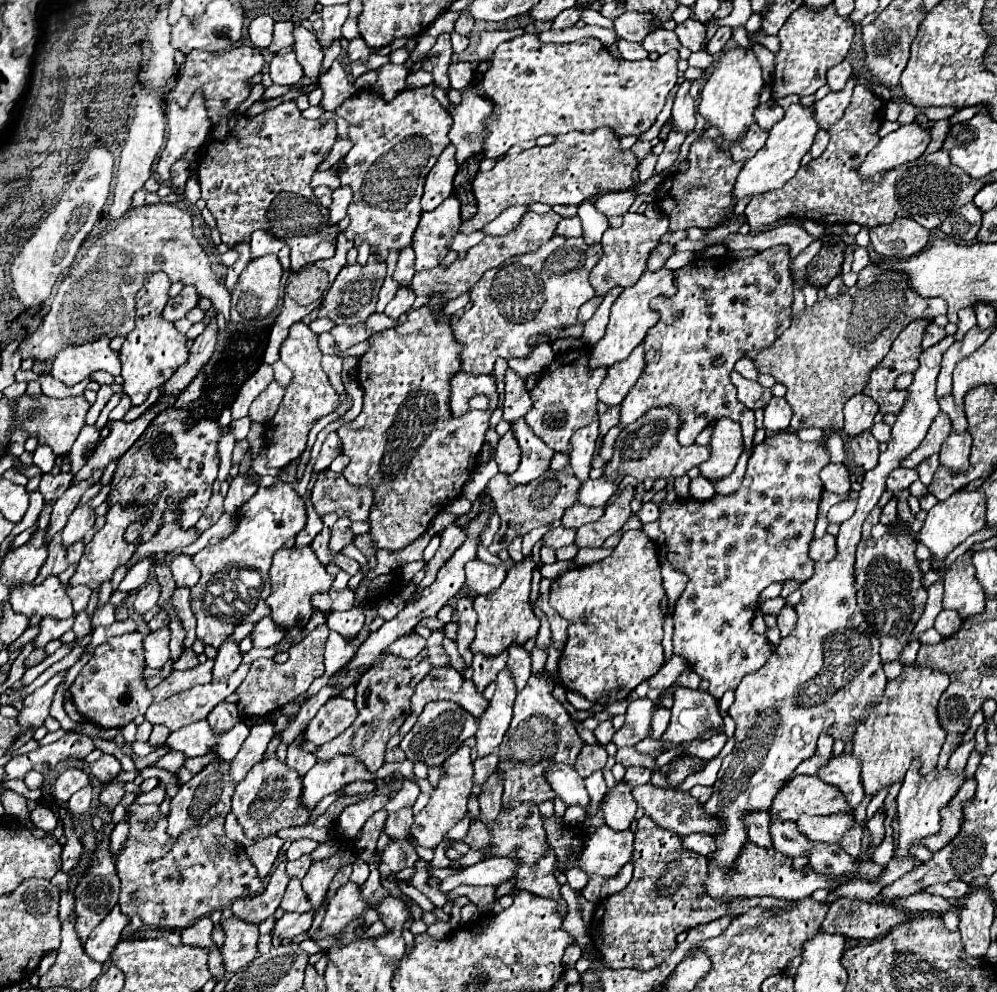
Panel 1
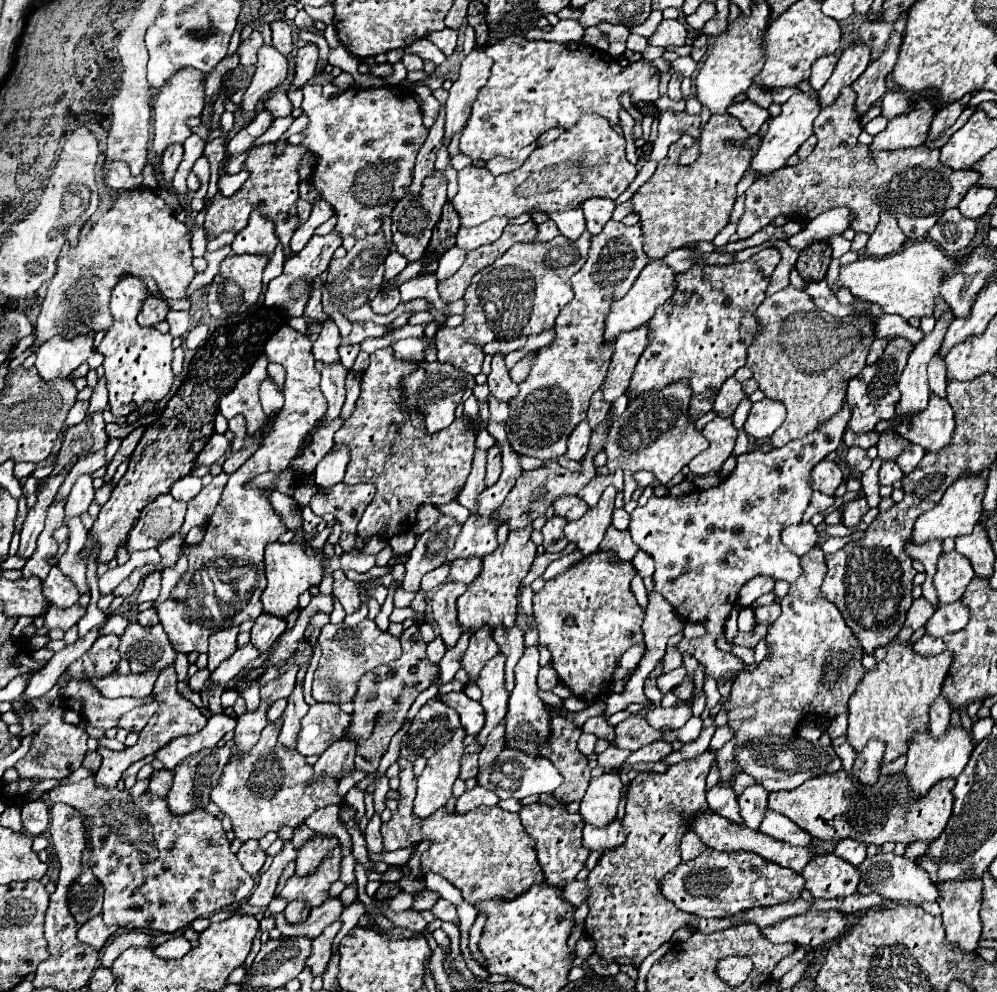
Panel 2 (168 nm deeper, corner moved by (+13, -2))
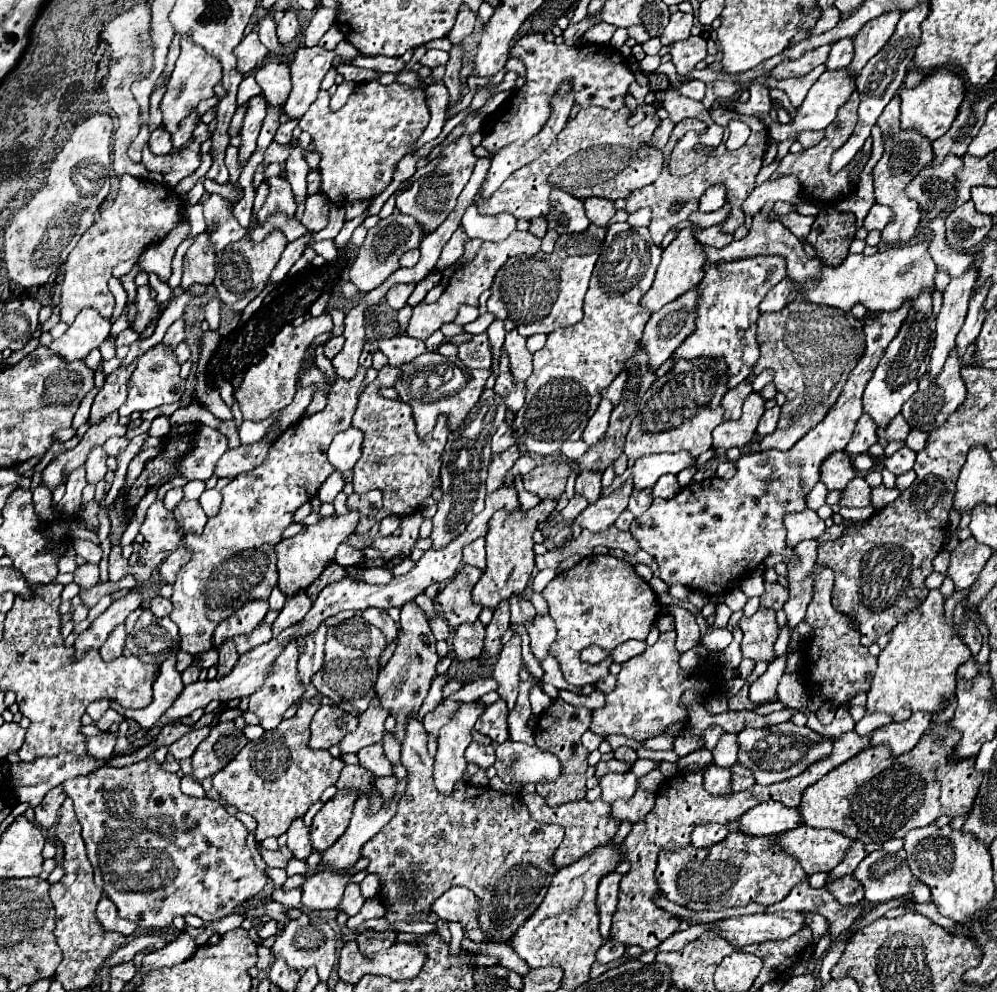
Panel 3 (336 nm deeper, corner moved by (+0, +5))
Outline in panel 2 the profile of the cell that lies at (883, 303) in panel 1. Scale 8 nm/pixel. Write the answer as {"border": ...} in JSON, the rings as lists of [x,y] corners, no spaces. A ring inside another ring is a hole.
{"border":[[[787,286],[785,290],[769,296],[763,300],[763,304],[757,308],[757,322],[761,324],[761,332],[755,336],[753,344],[749,346],[749,358],[747,358],[747,368],[753,370],[755,380],[759,382],[759,390],[773,400],[779,400],[785,410],[787,418],[781,424],[781,428],[771,436],[771,446],[781,448],[789,440],[803,438],[805,434],[813,432],[819,428],[825,420],[829,420],[833,414],[841,410],[841,404],[845,402],[845,388],[849,378],[857,376],[865,368],[865,358],[869,352],[871,342],[875,340],[873,336],[873,318],[881,314],[877,304],[853,300],[853,306],[859,310],[871,308],[871,316],[845,316],[845,318],[833,318],[831,314],[819,310],[813,300],[803,292],[793,286]]]}

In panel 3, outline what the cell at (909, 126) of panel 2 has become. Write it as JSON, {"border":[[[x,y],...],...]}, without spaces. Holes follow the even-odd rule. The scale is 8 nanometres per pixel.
{"border":[[[938,69],[936,73],[928,75],[914,89],[900,89],[900,99],[902,99],[900,129],[914,129],[930,141],[942,137],[956,119],[958,107],[964,101],[964,91],[966,91],[964,81],[946,69]]]}

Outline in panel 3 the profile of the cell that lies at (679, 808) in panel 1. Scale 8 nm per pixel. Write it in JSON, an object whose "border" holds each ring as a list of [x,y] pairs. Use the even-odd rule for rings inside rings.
{"border":[[[808,825],[774,835],[774,839],[788,855],[798,859],[808,875],[816,871],[832,871],[852,843],[852,839],[844,837],[842,833],[830,829],[812,829]]]}

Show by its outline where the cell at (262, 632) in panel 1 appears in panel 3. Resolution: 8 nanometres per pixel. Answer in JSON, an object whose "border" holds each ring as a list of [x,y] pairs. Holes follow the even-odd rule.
{"border":[[[298,593],[298,597],[288,597],[284,609],[280,611],[278,619],[272,623],[272,635],[280,635],[286,627],[298,623],[304,619],[304,615],[310,611],[312,601],[308,599],[306,593]]]}

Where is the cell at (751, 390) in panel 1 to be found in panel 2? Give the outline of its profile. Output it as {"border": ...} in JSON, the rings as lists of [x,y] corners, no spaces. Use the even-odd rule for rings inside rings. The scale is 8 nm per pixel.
{"border":[[[729,378],[725,380],[725,384],[721,386],[717,398],[715,398],[715,404],[713,404],[713,410],[717,412],[717,416],[721,418],[727,418],[735,412],[737,404],[745,398],[743,390],[741,390],[741,384],[735,380],[735,378]]]}

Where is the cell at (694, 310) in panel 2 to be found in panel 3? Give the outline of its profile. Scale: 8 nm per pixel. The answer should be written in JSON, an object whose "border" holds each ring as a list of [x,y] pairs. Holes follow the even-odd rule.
{"border":[[[762,255],[732,263],[706,265],[704,279],[696,285],[698,305],[696,305],[694,331],[672,353],[672,359],[674,361],[678,359],[692,361],[698,357],[720,359],[728,365],[726,387],[728,389],[736,387],[752,373],[760,357],[760,347],[756,341],[756,319],[760,315],[758,305],[762,303],[766,293],[784,277],[786,277],[786,259],[780,255]]]}

